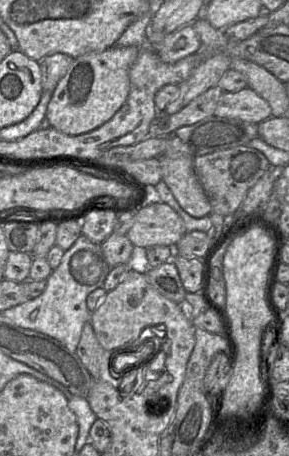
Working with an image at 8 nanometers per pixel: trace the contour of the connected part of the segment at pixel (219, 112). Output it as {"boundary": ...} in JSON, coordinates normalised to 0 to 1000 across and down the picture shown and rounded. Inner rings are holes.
{"boundary":[[[851,191],[824,202],[775,202],[754,221],[740,254],[896,272],[941,257],[941,239],[917,217]]]}

